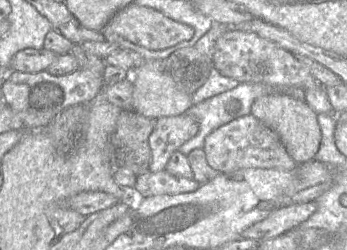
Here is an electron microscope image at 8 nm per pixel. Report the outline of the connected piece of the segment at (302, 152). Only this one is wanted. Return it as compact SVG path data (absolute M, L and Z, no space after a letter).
M284 94L264 95L253 102L250 114L279 135L287 153L298 165L314 159L320 147L321 130L317 113L304 101Z

